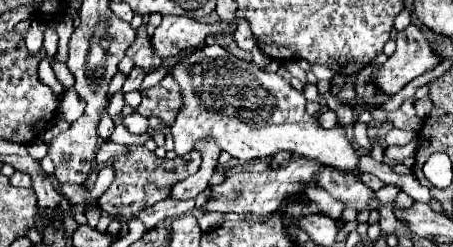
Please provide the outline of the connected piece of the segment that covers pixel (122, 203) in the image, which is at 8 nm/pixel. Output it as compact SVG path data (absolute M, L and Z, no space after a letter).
M131 145L129 149L131 149L129 155L115 157L111 161L113 171L115 171L115 179L105 189L105 193L97 199L99 209L103 213L107 213L107 215L127 215L127 217L135 217L135 213L143 211L145 207L155 205L161 199L167 199L171 195L171 185L187 179L201 165L201 159L197 157L197 151L191 151L185 157L159 159L145 145L143 147Z

